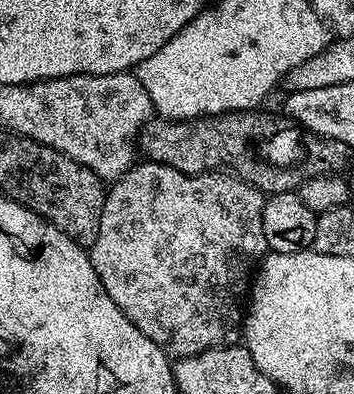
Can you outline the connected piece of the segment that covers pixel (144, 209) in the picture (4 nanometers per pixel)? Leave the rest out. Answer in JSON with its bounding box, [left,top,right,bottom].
[89,162,269,360]

